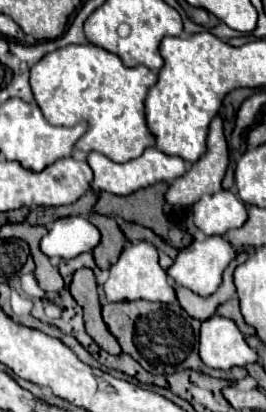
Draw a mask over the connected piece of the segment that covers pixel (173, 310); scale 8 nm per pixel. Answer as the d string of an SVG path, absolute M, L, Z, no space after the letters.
M123 301L101 305L103 321L111 335L119 341L121 349L131 355L149 373L177 373L183 369L203 371L207 375L219 377L219 371L209 369L199 353L199 321L189 317L177 303L161 305L153 301Z

